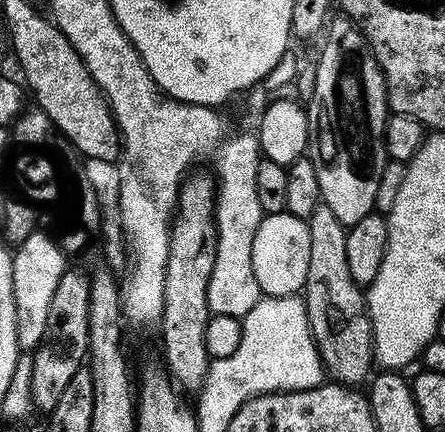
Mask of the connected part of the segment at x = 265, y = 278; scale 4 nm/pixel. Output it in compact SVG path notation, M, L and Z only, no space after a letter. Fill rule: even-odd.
M289 212L266 214L252 239L252 268L255 279L264 296L273 296L277 291L286 291L289 296L302 292L305 287L311 235L308 222Z

